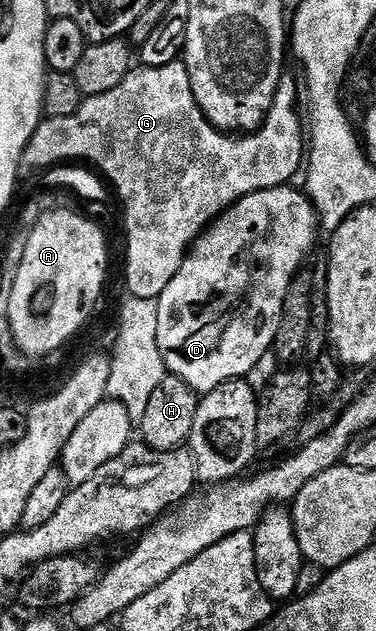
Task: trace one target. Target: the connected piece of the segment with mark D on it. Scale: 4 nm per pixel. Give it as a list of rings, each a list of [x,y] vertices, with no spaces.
[[[285,185],[275,187],[269,191],[259,191],[253,195],[248,195],[245,199],[239,199],[236,204],[229,207],[189,247],[188,255],[182,261],[174,281],[170,281],[170,285],[166,285],[166,289],[162,292],[159,299],[155,300],[158,305],[158,349],[162,353],[162,361],[167,374],[177,375],[190,389],[197,393],[207,393],[218,389],[218,385],[222,385],[231,379],[245,378],[254,365],[261,360],[262,355],[266,354],[267,351],[273,350],[276,334],[278,333],[278,325],[282,321],[282,309],[286,301],[286,293],[293,281],[296,280],[297,275],[300,274],[302,268],[307,264],[304,262],[307,261],[308,254],[311,253],[312,246],[316,243],[316,231],[318,232],[318,216],[315,207],[312,206],[312,200],[308,198],[303,190],[295,191],[294,188],[295,186]]]

